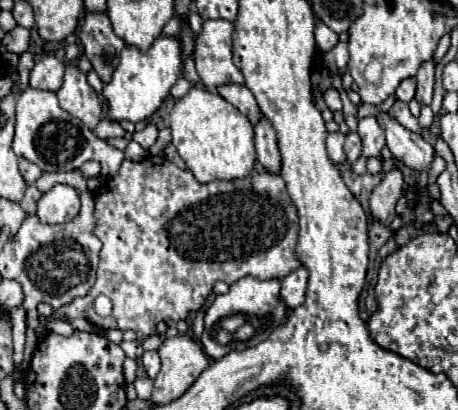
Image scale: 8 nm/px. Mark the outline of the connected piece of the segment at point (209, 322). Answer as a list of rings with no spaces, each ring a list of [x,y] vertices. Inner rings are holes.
[[[247,275],[247,277],[239,279],[239,281],[235,281],[225,295],[217,295],[217,299],[211,303],[211,307],[209,307],[207,313],[205,313],[205,317],[207,317],[207,319],[205,319],[205,331],[203,331],[203,335],[201,335],[201,345],[203,345],[205,353],[207,353],[211,359],[221,359],[221,357],[227,355],[229,351],[243,351],[243,349],[249,349],[249,347],[253,347],[253,345],[265,341],[265,337],[269,337],[269,333],[271,333],[275,327],[279,327],[279,325],[283,323],[283,319],[287,317],[287,305],[285,305],[285,301],[281,299],[281,293],[279,293],[279,291],[281,291],[281,279],[257,279],[257,277]],[[235,313],[243,315],[243,317],[249,321],[249,325],[253,325],[255,333],[253,333],[251,337],[247,337],[245,341],[241,341],[241,339],[231,339],[231,341],[227,341],[227,343],[219,343],[217,335],[219,335],[219,331],[221,331],[221,325],[219,325],[221,317],[235,315]]]

